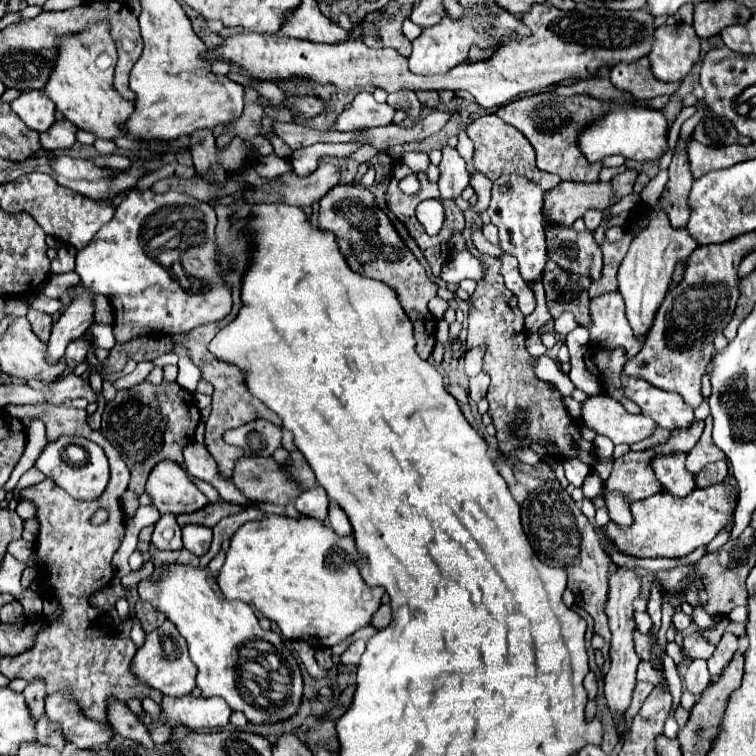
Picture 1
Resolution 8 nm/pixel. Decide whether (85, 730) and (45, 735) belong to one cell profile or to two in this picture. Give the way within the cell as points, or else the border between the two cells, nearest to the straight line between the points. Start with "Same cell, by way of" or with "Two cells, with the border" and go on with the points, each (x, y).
Two cells, with the border (45, 714), (46, 717), (49, 719), (49, 722), (60, 724), (61, 734), (64, 734), (64, 739), (67, 744)

